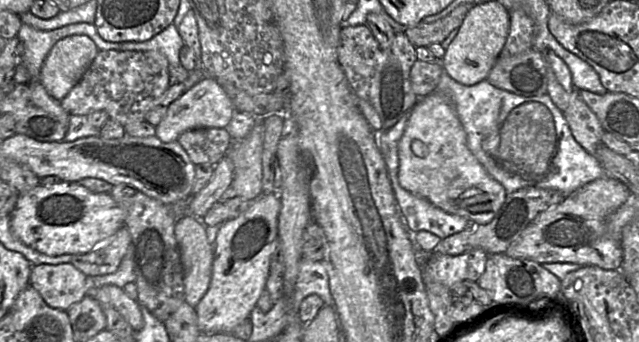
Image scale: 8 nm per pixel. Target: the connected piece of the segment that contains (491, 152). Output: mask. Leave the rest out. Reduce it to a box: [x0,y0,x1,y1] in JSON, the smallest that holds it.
[434,71,609,194]

